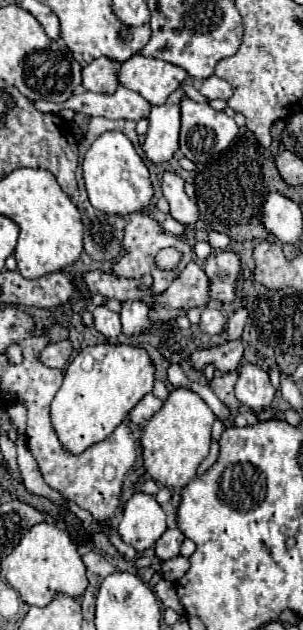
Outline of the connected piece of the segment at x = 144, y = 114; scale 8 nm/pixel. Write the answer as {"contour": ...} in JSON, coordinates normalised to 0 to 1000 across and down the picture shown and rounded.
{"contour":[[[396,137],[376,149],[317,149],[317,146],[264,146],[238,149],[224,159],[178,165],[152,159],[125,159],[112,165],[139,178],[172,178],[191,181],[205,171],[231,171],[244,178],[264,178],[277,184],[343,184],[363,190],[462,190],[488,187],[495,181],[495,165],[449,146]]]}

